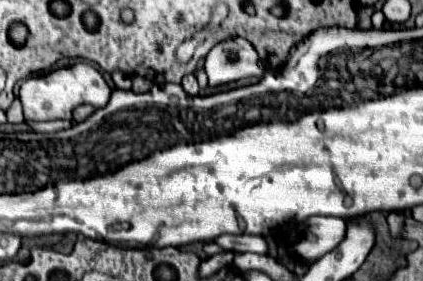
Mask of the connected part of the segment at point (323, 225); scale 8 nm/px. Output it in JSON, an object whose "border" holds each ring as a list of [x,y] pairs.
{"border":[[[311,216],[305,220],[303,238],[293,246],[293,254],[303,260],[319,260],[345,238],[345,220],[335,216]]]}

